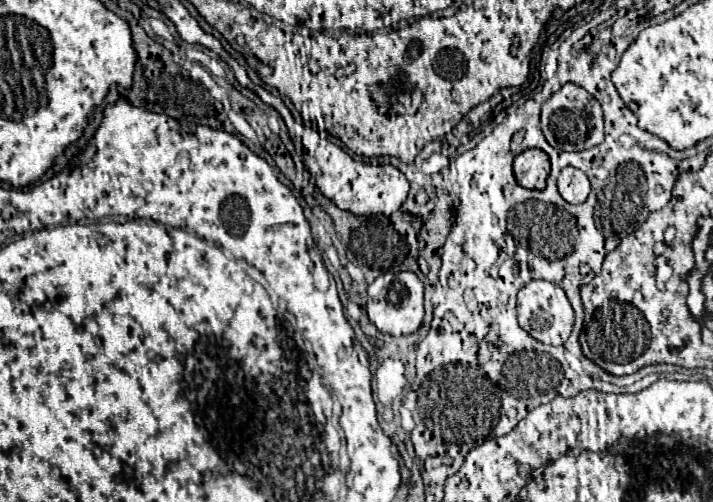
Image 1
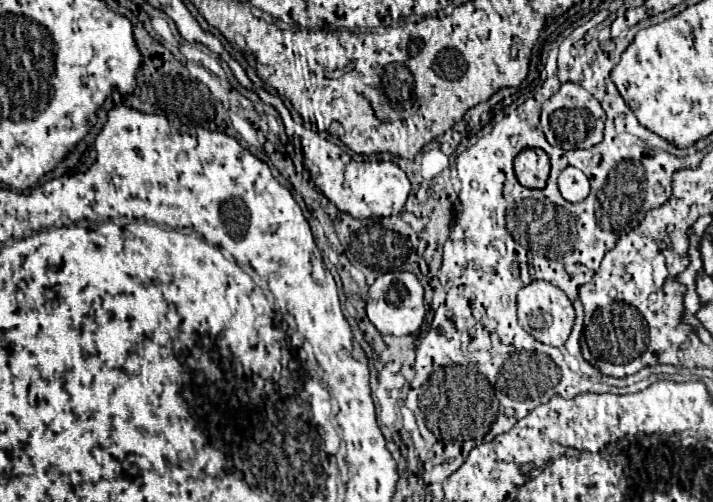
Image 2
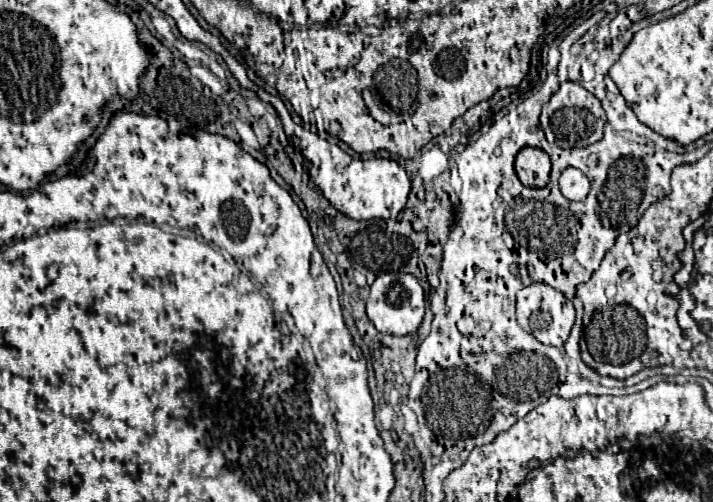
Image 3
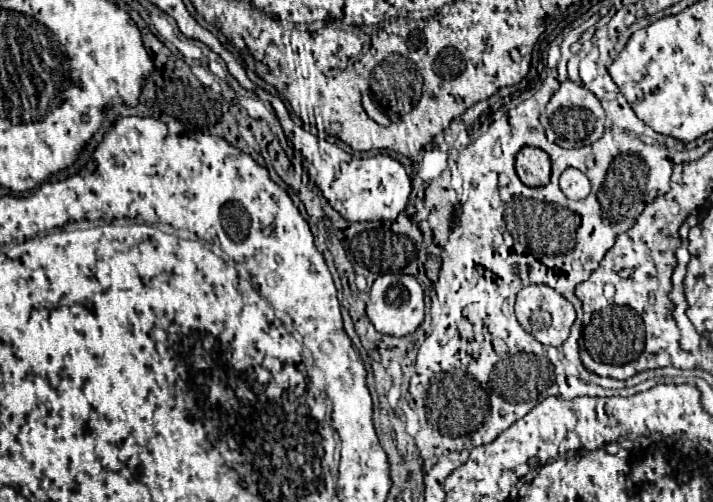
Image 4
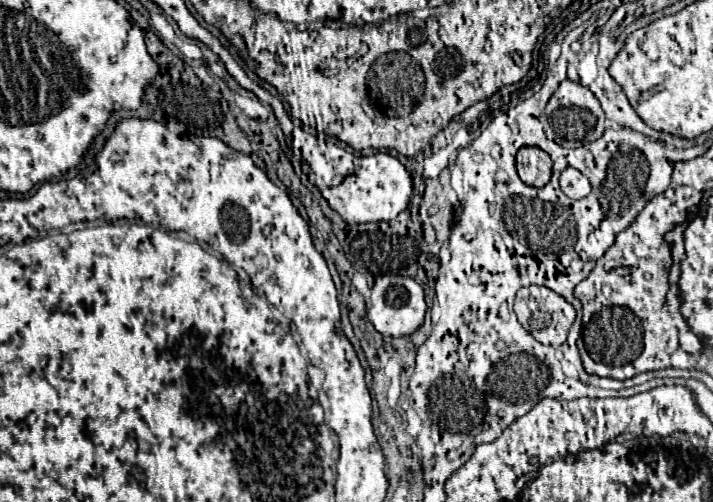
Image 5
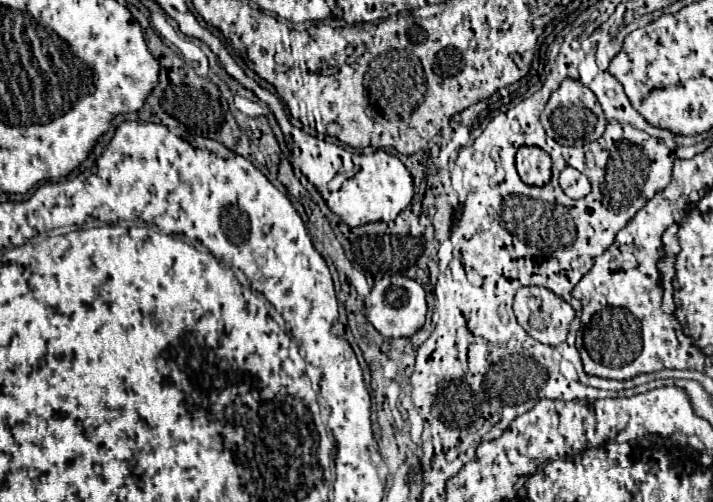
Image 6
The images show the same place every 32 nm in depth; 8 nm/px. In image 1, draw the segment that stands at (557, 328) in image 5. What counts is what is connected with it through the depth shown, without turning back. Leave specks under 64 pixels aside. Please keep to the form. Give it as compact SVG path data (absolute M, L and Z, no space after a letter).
M532 280L518 292L518 324L536 340L552 346L562 346L574 324L574 310L564 294L564 290L546 280Z

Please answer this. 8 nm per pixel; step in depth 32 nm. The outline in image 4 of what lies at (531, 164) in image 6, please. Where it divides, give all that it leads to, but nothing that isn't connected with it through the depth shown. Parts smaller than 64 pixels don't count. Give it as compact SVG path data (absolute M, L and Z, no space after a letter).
M522 148L516 156L516 172L526 186L546 186L550 180L550 156L540 148Z

